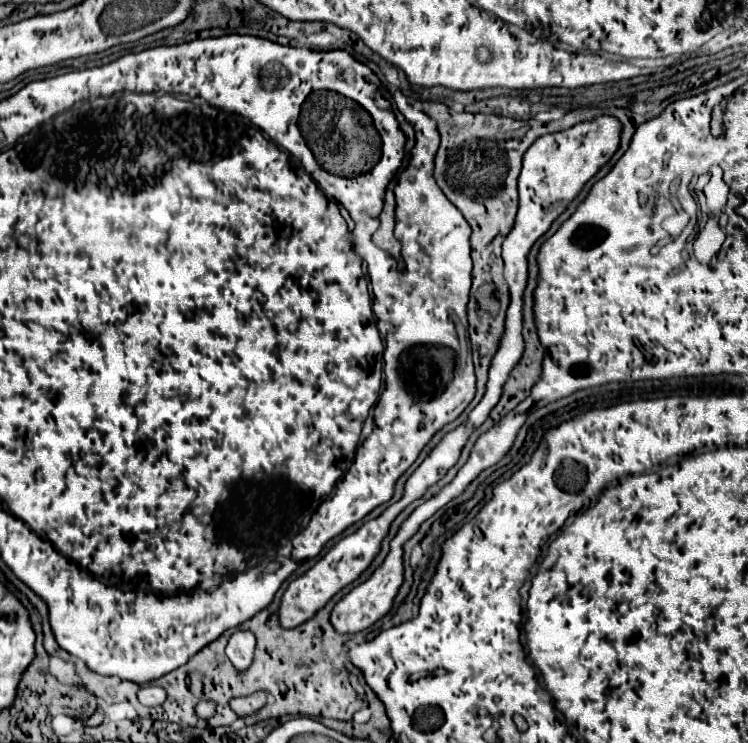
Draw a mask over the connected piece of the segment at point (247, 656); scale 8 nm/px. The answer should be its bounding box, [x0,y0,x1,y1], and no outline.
[226,631,256,673]

